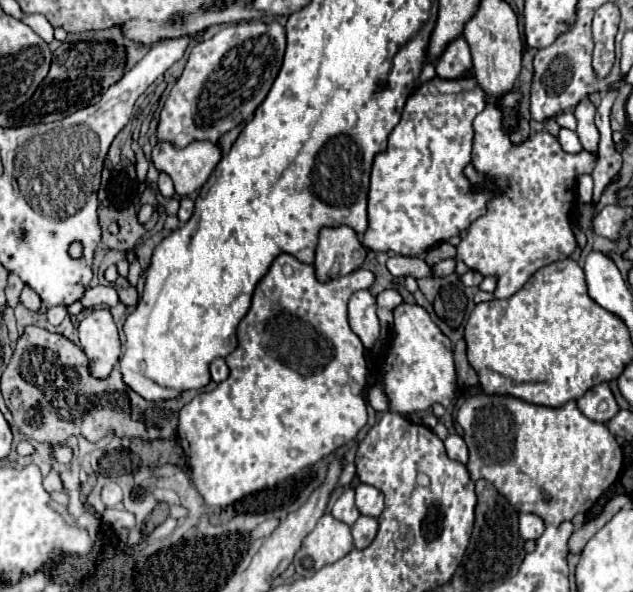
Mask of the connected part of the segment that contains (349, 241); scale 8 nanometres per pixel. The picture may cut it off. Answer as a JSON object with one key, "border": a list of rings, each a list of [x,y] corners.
{"border":[[[323,227],[319,231],[319,245],[315,251],[315,275],[319,281],[329,279],[329,271],[341,253],[345,253],[345,275],[357,269],[365,259],[365,249],[351,227]]]}

